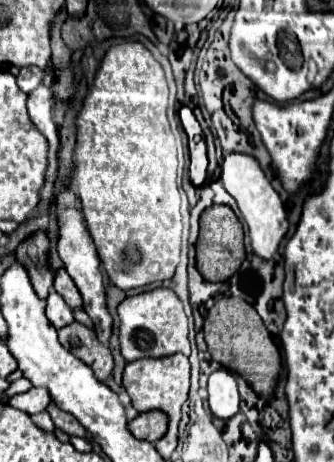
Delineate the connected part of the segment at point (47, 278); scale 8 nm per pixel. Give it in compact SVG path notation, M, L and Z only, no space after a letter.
M34 231L16 249L18 263L26 267L34 291L42 299L48 297L54 283L54 275L50 273L46 263L46 253L48 253L48 237L44 231Z

